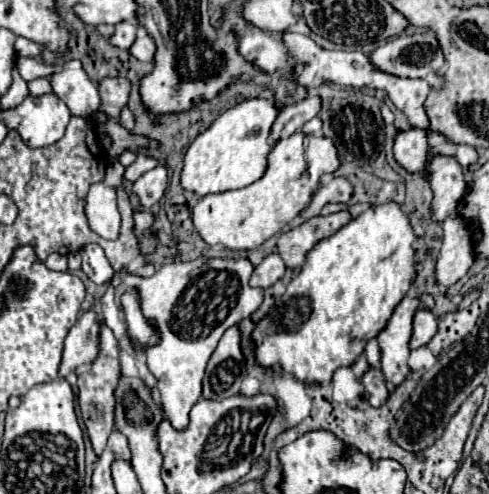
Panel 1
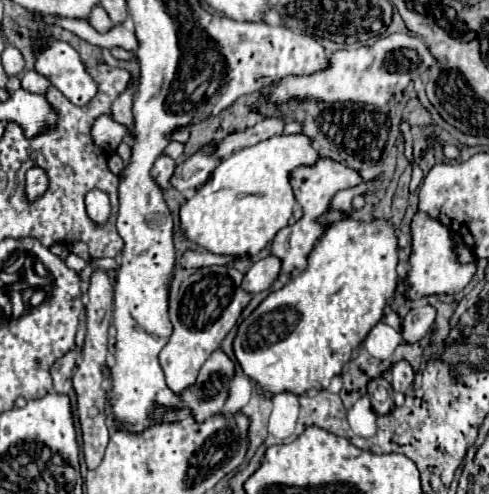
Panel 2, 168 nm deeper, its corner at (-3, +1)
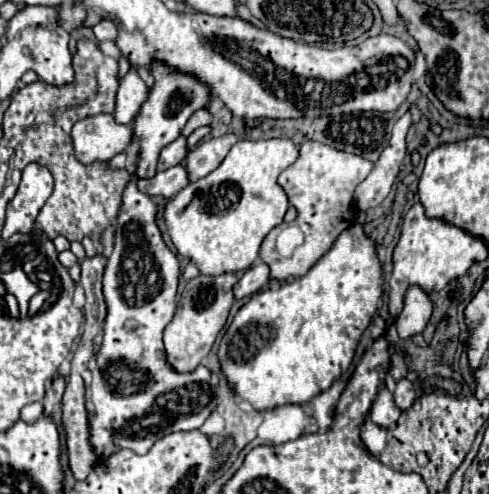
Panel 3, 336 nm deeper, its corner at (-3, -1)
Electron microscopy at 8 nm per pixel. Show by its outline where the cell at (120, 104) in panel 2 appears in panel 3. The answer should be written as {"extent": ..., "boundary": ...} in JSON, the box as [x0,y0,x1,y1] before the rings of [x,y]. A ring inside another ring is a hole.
{"extent":[115,68,149,124],"boundary":[[[131,68],[125,78],[121,80],[119,84],[119,90],[117,90],[117,106],[115,106],[115,120],[119,124],[129,124],[135,114],[139,112],[143,100],[147,98],[147,92],[149,88],[145,86],[145,82],[139,78],[137,70]]]}

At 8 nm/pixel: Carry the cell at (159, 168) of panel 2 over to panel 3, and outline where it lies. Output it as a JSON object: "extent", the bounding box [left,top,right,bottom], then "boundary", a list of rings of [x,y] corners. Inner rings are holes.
{"extent":[157,136,187,172],"boundary":[[[179,136],[175,142],[171,142],[169,146],[165,146],[159,154],[159,164],[157,164],[157,172],[163,172],[175,164],[181,164],[187,156],[187,146],[185,146],[185,138]]]}

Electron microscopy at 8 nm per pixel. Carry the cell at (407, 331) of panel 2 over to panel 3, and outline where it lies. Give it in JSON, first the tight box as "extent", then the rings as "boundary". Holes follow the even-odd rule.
{"extent":[395,286,433,340],"boundary":[[[411,286],[405,296],[403,312],[395,320],[395,328],[397,328],[399,336],[403,340],[407,340],[415,334],[421,334],[425,330],[425,326],[429,324],[431,312],[433,312],[433,304],[431,304],[429,296],[419,286]]]}

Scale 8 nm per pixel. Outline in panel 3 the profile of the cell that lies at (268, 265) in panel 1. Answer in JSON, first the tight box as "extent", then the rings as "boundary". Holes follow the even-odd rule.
{"extent":[233,262,269,300],"boundary":[[[257,262],[251,268],[247,268],[245,274],[239,278],[239,282],[235,284],[235,288],[233,288],[235,298],[239,300],[239,298],[245,298],[245,296],[255,294],[267,282],[269,282],[269,266],[265,262]]]}

